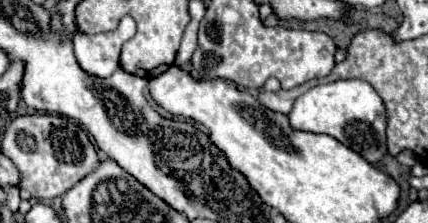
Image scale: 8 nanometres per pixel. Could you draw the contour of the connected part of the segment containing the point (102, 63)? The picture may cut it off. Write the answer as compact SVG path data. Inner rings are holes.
M132 17L122 18L118 27L109 33L89 35L77 31L73 45L81 69L97 77L109 77L120 67L119 57L123 43L135 33L136 23Z

